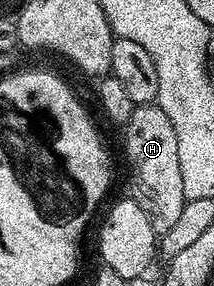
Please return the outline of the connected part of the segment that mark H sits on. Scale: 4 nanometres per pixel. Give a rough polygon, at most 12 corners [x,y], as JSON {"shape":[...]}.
{"shape":[[155,102],[122,132],[134,199],[162,234],[185,202],[178,134]]}

